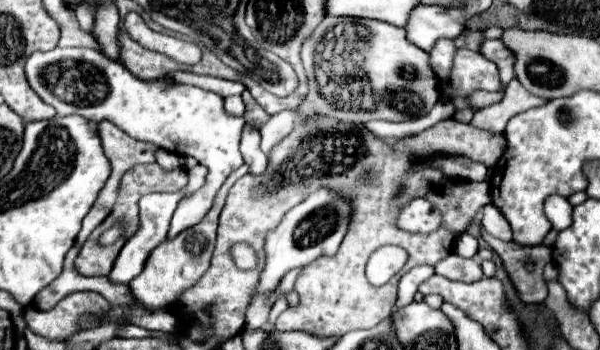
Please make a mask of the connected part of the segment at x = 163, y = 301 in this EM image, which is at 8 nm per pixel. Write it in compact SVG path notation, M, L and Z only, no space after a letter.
M242 165L240 169L236 169L228 179L226 183L220 187L216 199L214 199L214 205L212 209L206 213L204 221L194 225L194 227L188 227L184 229L182 233L178 233L174 239L164 239L152 253L150 257L146 259L146 265L144 265L144 271L130 281L130 289L132 289L132 295L146 307L146 309L162 309L162 307L168 307L176 301L176 297L192 287L196 283L196 279L200 279L206 271L206 267L210 265L210 257L212 257L212 251L214 251L214 243L216 243L216 227L218 227L218 215L224 207L224 199L228 195L228 189L234 185L236 179L240 179L242 175L248 173L248 165Z

